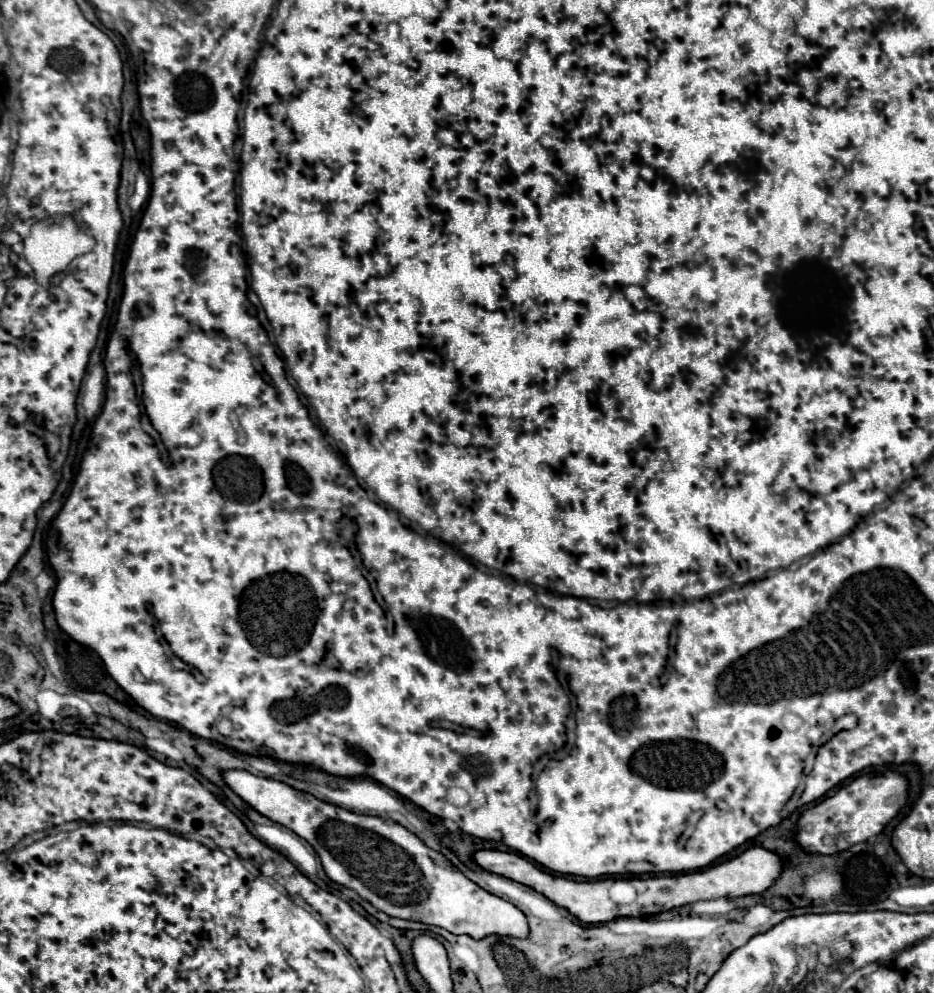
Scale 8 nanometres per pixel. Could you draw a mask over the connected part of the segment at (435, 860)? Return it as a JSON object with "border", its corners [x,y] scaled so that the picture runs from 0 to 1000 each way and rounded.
{"border":[[[240,776],[240,784],[276,819],[328,845],[355,887],[379,895],[413,921],[467,932],[486,942],[503,942],[505,946],[518,946],[522,942],[563,946],[567,942],[565,925],[555,913],[505,889],[473,859],[456,853],[430,831],[370,817],[332,799],[317,797],[306,789],[274,782],[266,776]]]}

